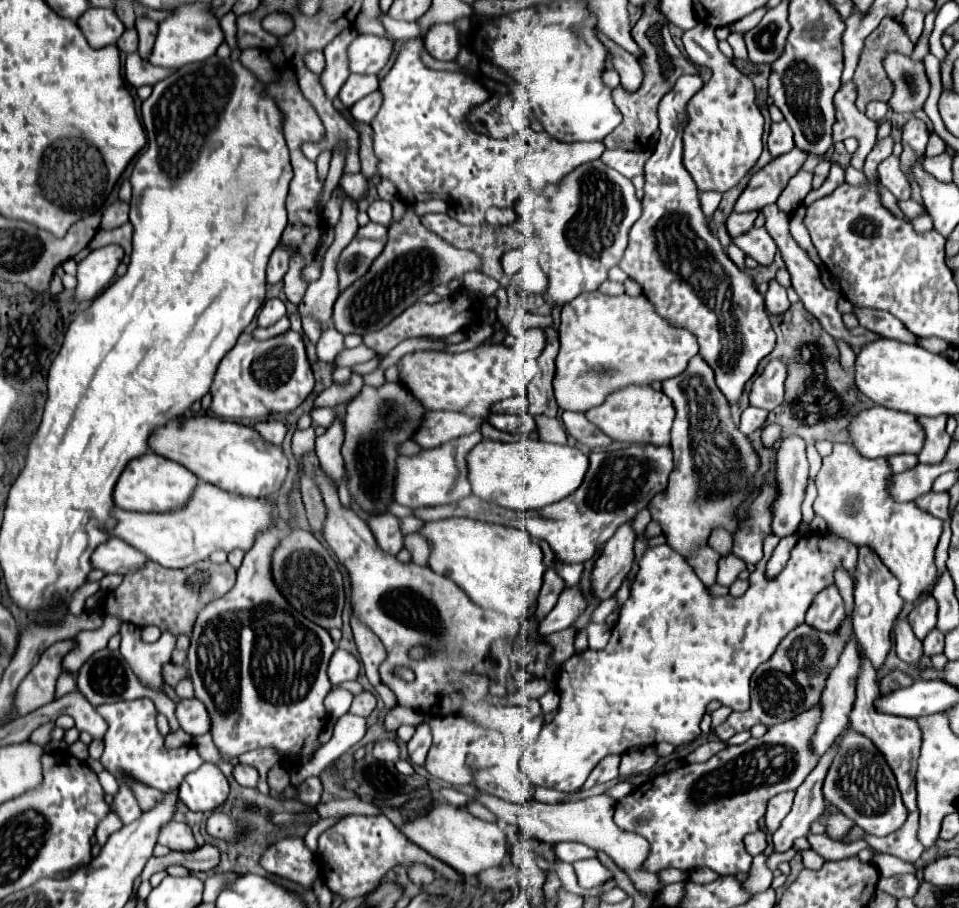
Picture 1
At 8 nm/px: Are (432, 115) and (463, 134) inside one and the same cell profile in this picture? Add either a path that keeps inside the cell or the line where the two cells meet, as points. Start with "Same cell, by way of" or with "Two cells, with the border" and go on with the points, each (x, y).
Same cell, by way of (448, 124)

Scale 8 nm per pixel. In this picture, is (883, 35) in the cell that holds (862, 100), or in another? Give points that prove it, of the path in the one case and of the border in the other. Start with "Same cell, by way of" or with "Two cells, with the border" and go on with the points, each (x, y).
Same cell, by way of (865, 65)

